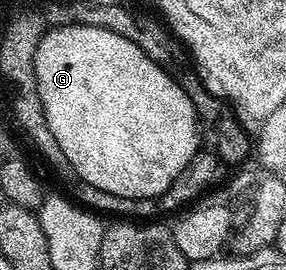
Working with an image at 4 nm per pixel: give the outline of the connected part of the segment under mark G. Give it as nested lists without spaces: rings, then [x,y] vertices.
[[[72,25],[49,28],[43,34],[34,55],[34,75],[38,79],[38,95],[42,99],[42,111],[46,115],[46,123],[53,133],[54,139],[58,139],[58,147],[62,147],[62,155],[66,155],[69,170],[77,173],[83,184],[90,187],[98,187],[98,191],[110,191],[110,195],[118,195],[126,199],[150,199],[160,197],[166,190],[181,180],[182,174],[195,160],[198,150],[201,148],[201,125],[197,121],[196,108],[190,103],[190,95],[187,94],[183,84],[169,70],[163,69],[138,43],[130,43],[130,39],[122,39],[109,29],[103,29],[97,25]]]

